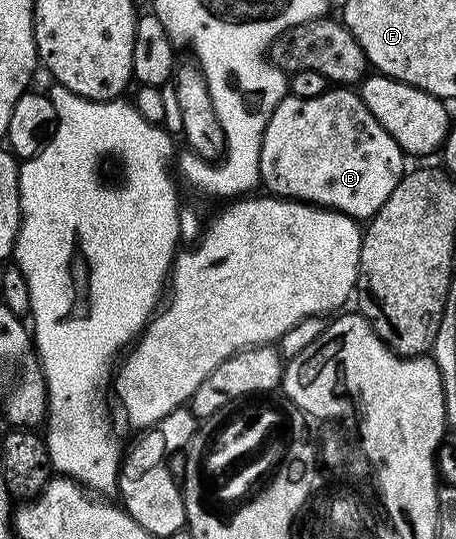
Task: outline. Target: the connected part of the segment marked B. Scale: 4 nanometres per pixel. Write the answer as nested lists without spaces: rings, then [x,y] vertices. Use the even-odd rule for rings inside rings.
[[[329,88],[321,96],[312,98],[285,97],[279,101],[273,116],[268,120],[263,133],[263,143],[259,153],[259,177],[262,185],[268,186],[277,198],[309,202],[348,214],[356,220],[370,220],[389,200],[393,188],[402,180],[405,167],[403,150],[381,128],[381,124],[369,112],[363,99],[351,88]]]

